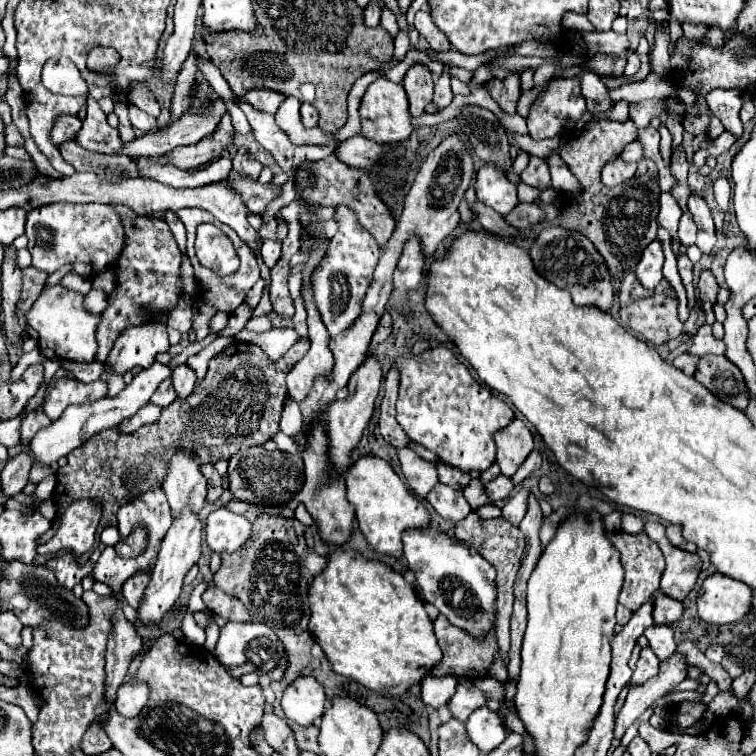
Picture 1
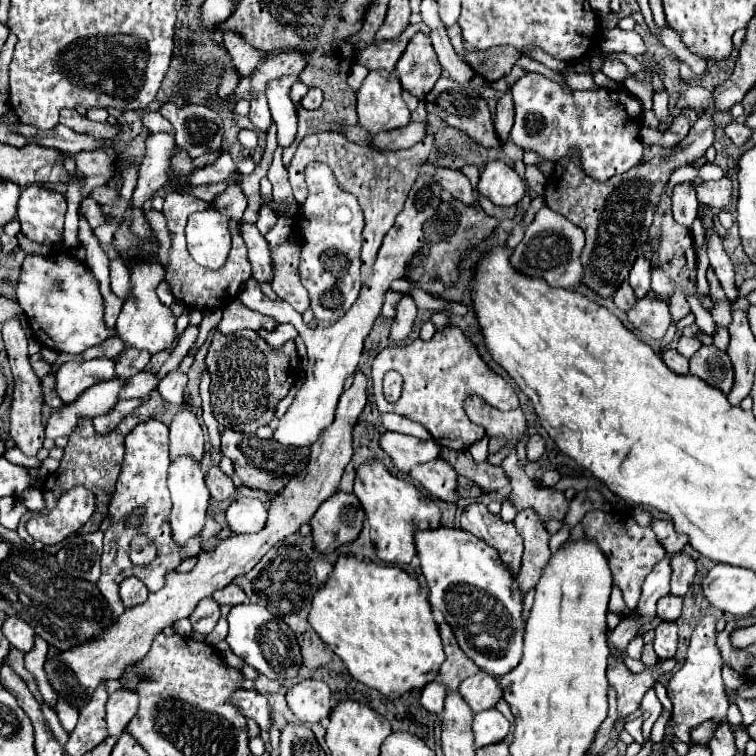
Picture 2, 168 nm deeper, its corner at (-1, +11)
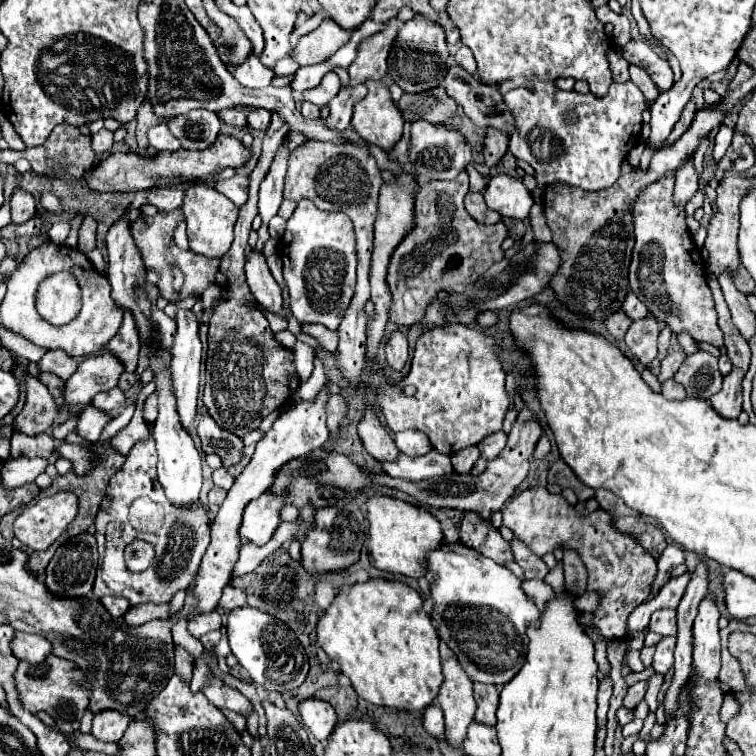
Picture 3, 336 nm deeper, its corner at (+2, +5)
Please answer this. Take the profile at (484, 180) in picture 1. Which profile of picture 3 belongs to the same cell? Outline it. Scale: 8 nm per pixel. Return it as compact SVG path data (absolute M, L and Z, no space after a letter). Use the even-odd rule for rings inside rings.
M494 174L488 180L484 202L488 208L502 214L502 218L510 220L526 220L534 204L532 194L522 184L522 180L508 174Z

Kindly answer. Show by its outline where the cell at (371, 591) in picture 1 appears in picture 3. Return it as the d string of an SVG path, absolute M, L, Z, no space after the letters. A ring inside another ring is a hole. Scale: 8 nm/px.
M370 578L356 582L348 592L338 592L316 624L318 644L340 664L356 694L372 704L400 710L424 710L424 728L436 736L444 732L444 714L432 704L442 684L438 634L422 610L420 594L408 584Z

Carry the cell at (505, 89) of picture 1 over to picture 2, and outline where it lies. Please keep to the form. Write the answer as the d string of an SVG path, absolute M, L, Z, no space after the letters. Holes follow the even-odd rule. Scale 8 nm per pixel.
M505 94L499 104L497 104L497 114L495 114L495 132L501 144L505 144L509 140L509 132L511 132L511 124L513 124L513 100L511 94Z

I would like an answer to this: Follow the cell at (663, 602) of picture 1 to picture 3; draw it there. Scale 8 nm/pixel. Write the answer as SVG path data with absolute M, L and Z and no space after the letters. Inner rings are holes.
M656 610L648 628L660 636L676 636L676 610Z

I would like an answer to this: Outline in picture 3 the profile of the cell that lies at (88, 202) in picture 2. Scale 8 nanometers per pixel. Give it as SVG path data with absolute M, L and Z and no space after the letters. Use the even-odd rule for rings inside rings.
M44 193L40 199L41 205L48 211L61 215L63 213L61 209L60 200L51 193Z

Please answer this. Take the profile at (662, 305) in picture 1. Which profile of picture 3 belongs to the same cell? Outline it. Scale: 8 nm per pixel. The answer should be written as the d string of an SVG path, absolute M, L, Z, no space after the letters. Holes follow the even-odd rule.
M650 314L642 320L632 322L632 326L628 328L624 340L626 340L630 352L634 354L634 358L638 358L638 362L650 364L656 358L656 354L658 354L658 348L656 348L658 332L660 332L660 324Z

